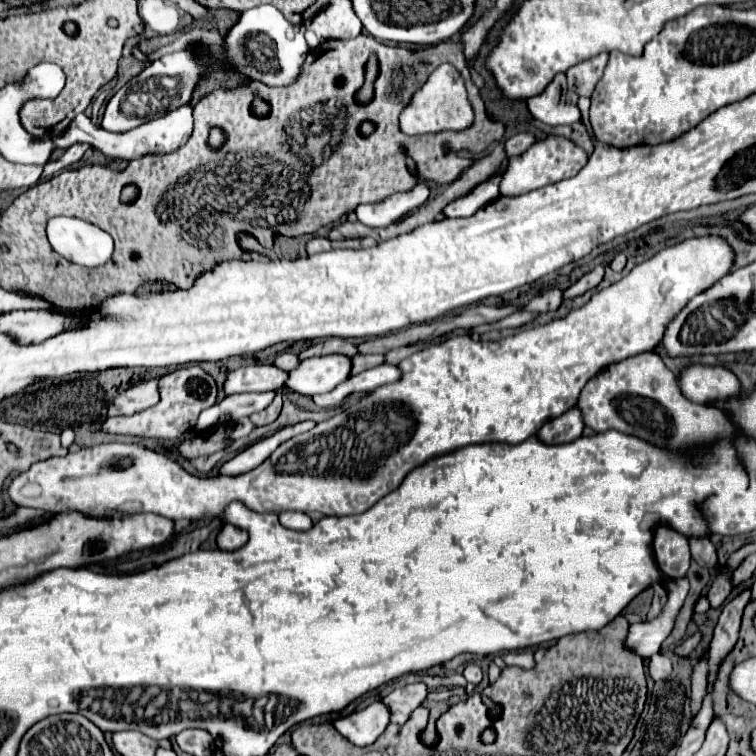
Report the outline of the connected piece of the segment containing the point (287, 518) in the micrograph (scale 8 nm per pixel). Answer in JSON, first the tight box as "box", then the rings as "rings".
{"box":[280,511,312,531],"rings":[[[286,511],[286,513],[280,513],[280,525],[294,531],[306,531],[312,527],[312,519],[300,511]]]}

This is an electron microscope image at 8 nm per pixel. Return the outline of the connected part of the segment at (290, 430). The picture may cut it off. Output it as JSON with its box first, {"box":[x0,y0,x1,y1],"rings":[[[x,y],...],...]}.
{"box":[220,423,314,475],"rings":[[[296,423],[296,425],[290,425],[290,427],[284,427],[280,431],[276,431],[272,437],[266,437],[258,443],[254,443],[252,447],[248,447],[246,451],[238,453],[234,459],[226,461],[222,467],[220,467],[220,475],[242,475],[242,473],[248,473],[252,471],[254,467],[262,465],[262,461],[266,461],[274,449],[292,439],[294,435],[298,433],[304,433],[304,431],[310,431],[314,427],[314,423]]]}

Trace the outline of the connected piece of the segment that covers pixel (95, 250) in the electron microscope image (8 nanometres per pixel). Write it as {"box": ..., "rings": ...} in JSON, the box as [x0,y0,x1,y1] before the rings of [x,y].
{"box":[46,217,114,267],"rings":[[[52,217],[46,233],[52,249],[76,265],[100,267],[114,251],[110,247],[110,235],[84,219]]]}

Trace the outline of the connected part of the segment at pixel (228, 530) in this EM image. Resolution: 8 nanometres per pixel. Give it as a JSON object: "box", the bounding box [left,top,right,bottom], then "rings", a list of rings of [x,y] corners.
{"box":[216,525,248,551],"rings":[[[224,525],[216,537],[216,543],[218,543],[218,549],[222,551],[236,551],[240,549],[244,543],[248,541],[248,533],[234,527],[234,525]]]}

